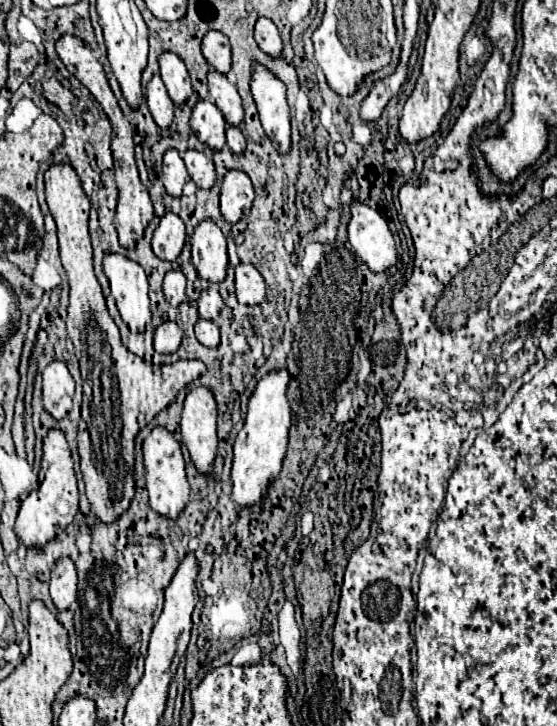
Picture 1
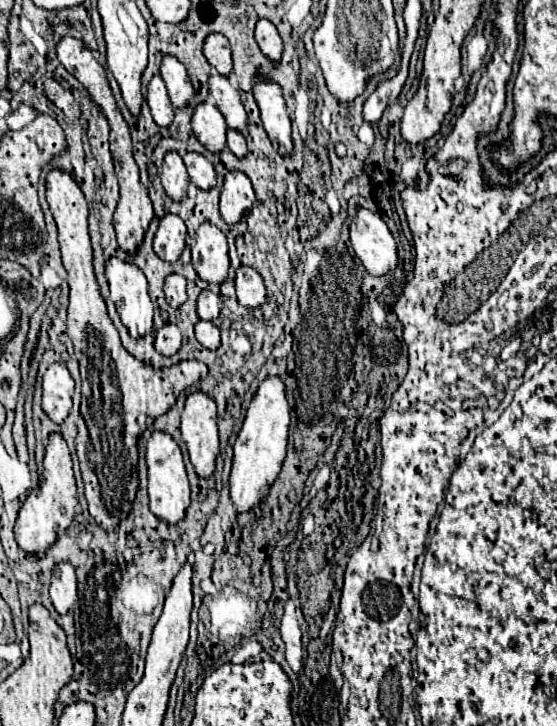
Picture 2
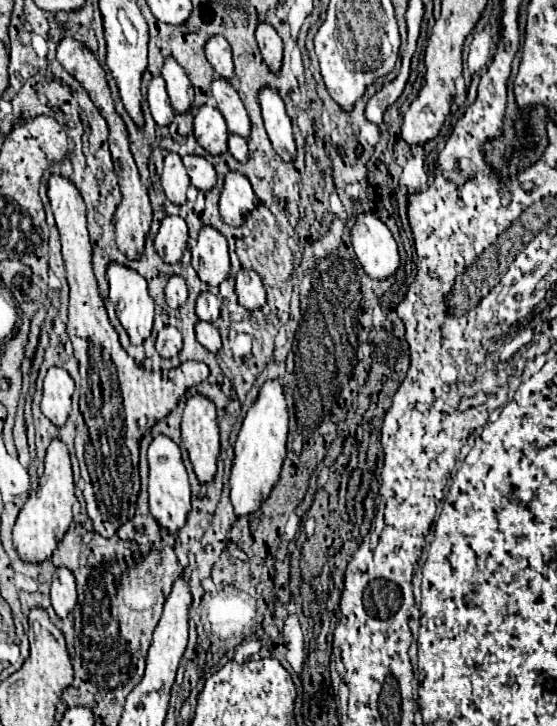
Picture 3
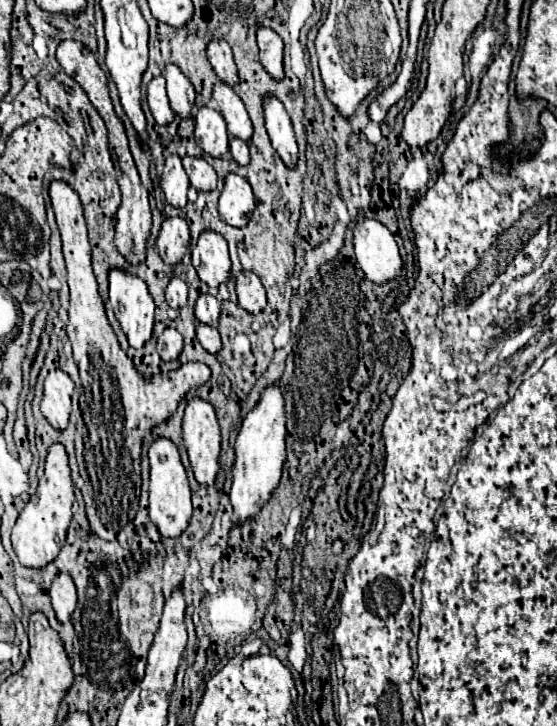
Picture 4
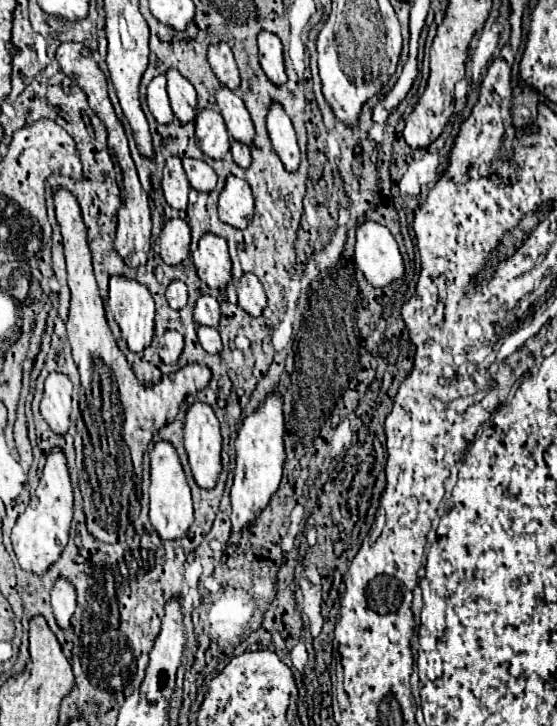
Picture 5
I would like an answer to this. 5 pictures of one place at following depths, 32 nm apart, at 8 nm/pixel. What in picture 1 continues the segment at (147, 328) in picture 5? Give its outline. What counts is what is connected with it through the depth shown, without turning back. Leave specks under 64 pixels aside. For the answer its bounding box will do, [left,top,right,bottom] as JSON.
[104,252,150,332]

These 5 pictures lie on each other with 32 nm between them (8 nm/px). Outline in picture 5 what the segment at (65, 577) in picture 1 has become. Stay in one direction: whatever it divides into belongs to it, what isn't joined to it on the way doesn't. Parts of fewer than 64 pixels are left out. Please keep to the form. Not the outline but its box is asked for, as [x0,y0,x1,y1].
[50,576,76,628]

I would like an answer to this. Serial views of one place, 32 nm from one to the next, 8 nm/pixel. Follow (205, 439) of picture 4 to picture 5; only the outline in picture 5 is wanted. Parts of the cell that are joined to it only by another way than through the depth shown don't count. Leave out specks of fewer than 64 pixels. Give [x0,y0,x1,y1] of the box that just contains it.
[184,400,220,488]

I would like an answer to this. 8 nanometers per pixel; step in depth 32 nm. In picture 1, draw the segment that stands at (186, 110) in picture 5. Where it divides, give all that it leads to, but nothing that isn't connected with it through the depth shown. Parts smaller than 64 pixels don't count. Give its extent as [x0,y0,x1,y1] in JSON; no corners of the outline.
[160,52,192,104]

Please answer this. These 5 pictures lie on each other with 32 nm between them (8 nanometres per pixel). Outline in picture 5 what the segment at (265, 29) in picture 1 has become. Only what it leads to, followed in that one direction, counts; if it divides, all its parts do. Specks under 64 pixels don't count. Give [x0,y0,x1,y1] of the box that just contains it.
[258,32,286,84]

